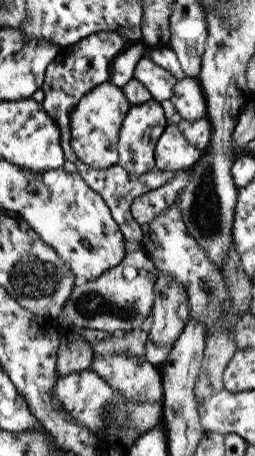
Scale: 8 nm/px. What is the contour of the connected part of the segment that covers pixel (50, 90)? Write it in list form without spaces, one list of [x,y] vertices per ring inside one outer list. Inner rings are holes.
[[[98,32],[74,45],[60,47],[56,57],[48,65],[45,73],[46,81],[41,89],[44,92],[41,108],[57,123],[65,140],[71,138],[70,114],[75,105],[78,105],[84,95],[109,82],[113,61],[125,50],[124,45],[126,39],[116,32]]]

